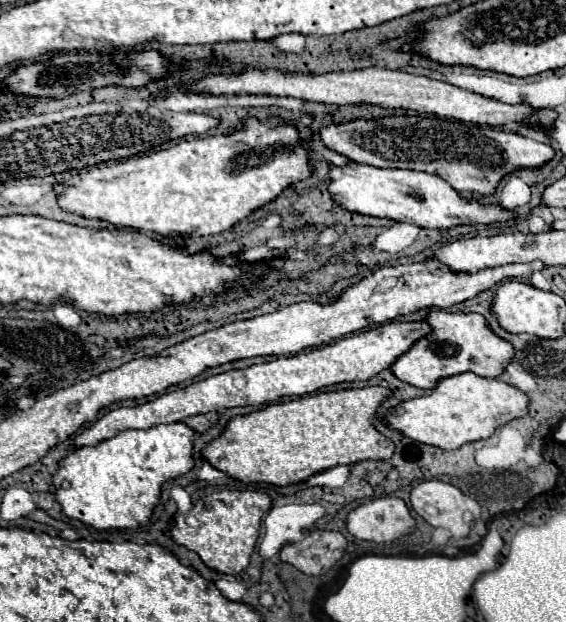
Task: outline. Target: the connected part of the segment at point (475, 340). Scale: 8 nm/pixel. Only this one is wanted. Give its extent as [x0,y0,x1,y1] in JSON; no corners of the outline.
[391,309,513,389]

